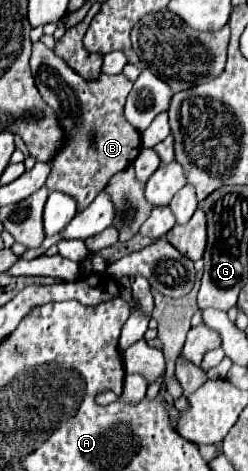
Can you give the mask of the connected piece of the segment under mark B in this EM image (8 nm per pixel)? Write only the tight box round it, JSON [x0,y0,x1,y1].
[30,41,140,211]

